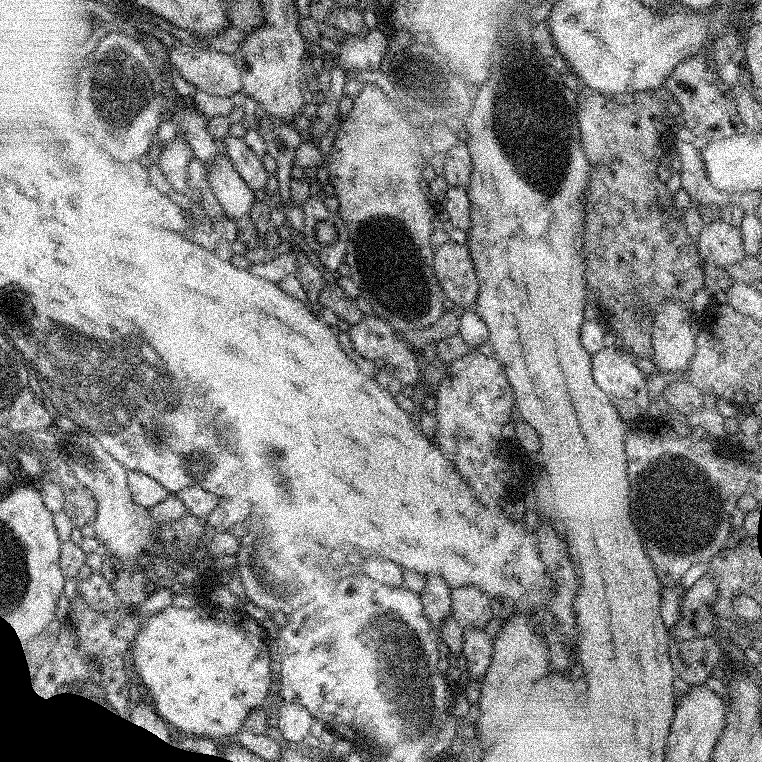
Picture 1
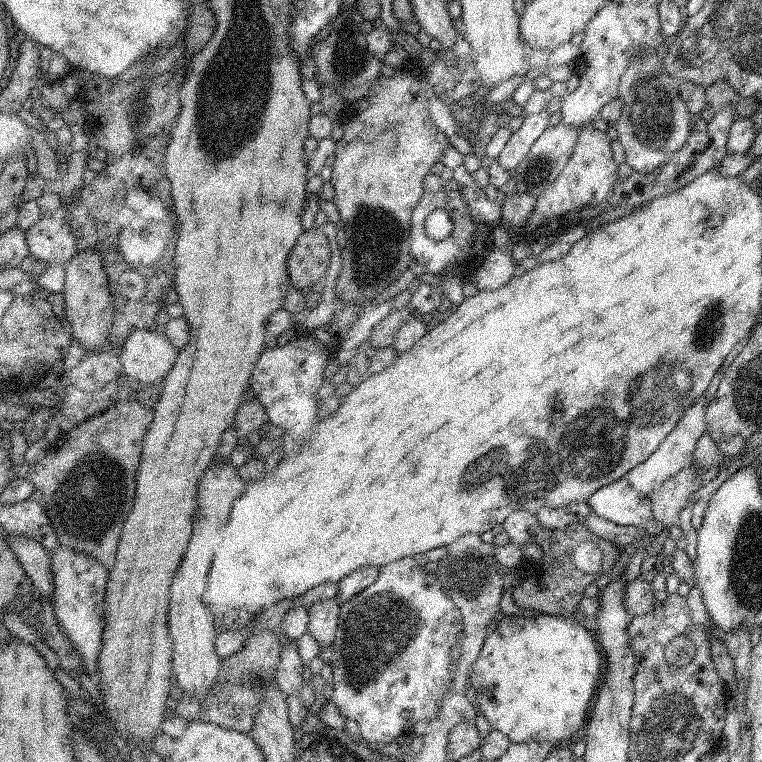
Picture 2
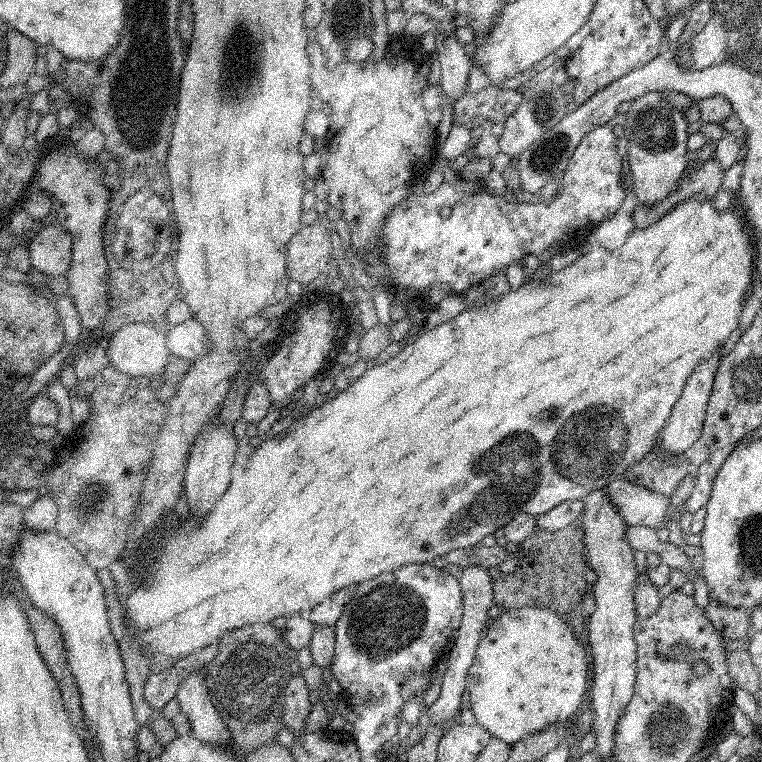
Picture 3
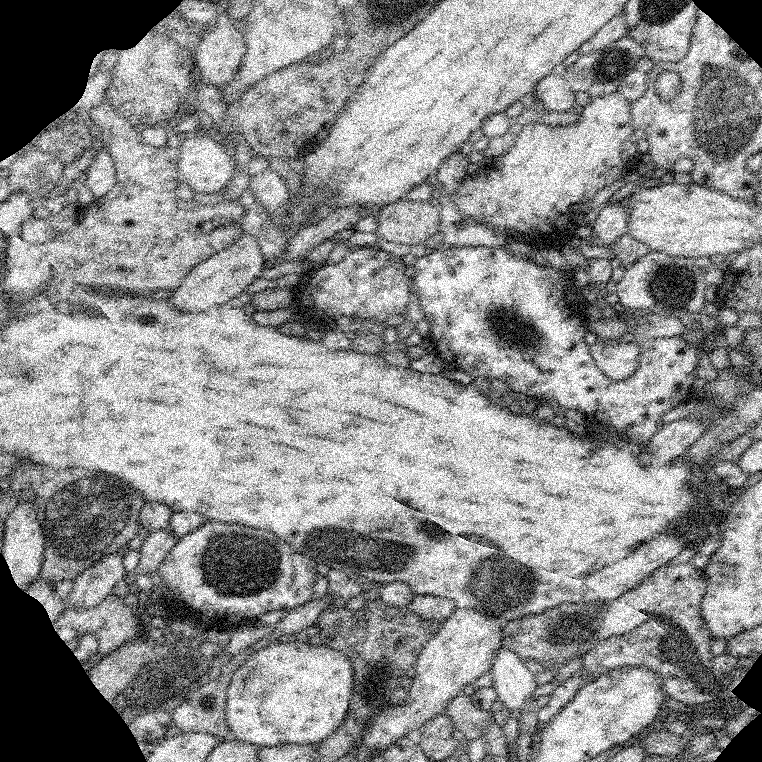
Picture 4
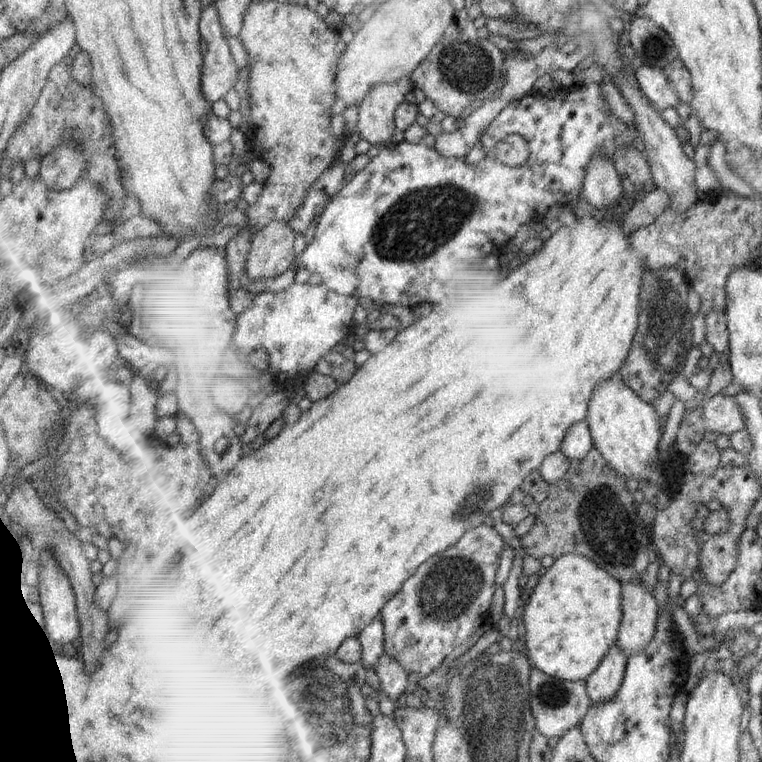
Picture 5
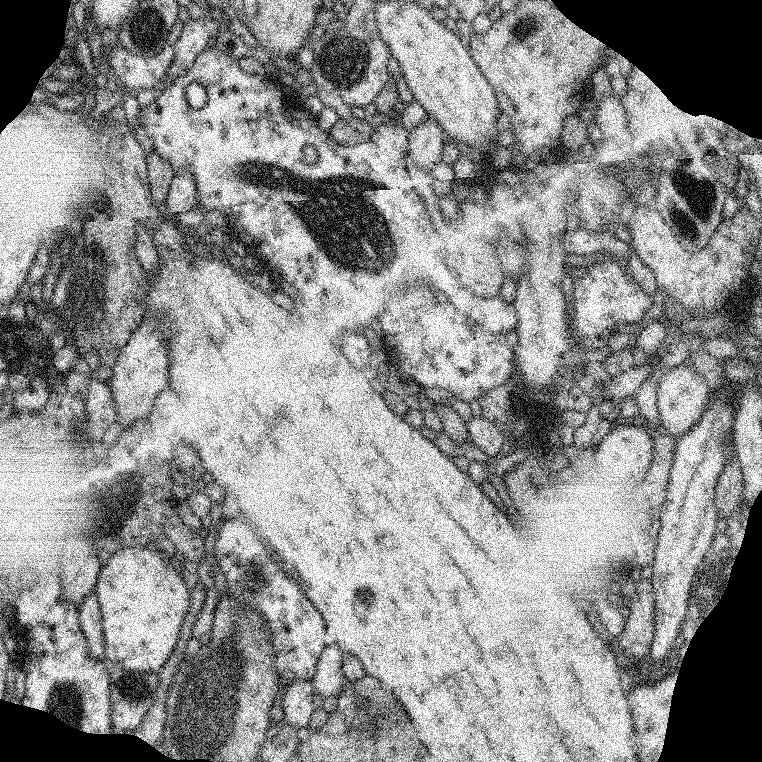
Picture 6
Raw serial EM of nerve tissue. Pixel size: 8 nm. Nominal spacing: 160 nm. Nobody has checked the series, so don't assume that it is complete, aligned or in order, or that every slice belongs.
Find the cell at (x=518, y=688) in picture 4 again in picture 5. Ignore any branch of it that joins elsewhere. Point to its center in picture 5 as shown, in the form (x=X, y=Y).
(x=723, y=415)

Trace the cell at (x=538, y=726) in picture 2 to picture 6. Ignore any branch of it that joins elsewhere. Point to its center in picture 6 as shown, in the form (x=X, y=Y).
(x=143, y=602)

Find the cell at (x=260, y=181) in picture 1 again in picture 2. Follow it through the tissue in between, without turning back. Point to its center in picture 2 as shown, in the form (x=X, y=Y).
(x=535, y=125)

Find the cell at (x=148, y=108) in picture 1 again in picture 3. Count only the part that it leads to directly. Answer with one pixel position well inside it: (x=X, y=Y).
(x=658, y=134)

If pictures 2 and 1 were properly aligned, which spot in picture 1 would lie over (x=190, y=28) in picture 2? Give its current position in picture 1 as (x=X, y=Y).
(x=577, y=38)

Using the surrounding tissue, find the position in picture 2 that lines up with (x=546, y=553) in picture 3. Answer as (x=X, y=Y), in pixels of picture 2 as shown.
(x=546, y=553)

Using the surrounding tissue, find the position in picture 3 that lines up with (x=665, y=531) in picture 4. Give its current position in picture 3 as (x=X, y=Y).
(x=708, y=285)

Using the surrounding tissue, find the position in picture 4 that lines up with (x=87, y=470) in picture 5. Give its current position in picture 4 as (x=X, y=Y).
(x=142, y=155)

